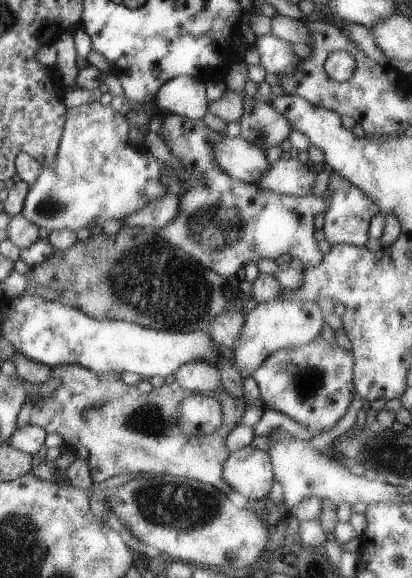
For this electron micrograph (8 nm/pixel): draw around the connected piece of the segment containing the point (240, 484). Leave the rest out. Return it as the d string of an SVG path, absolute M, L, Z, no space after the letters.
M251 445L231 452L223 477L232 495L260 504L270 496L275 481L271 454Z

